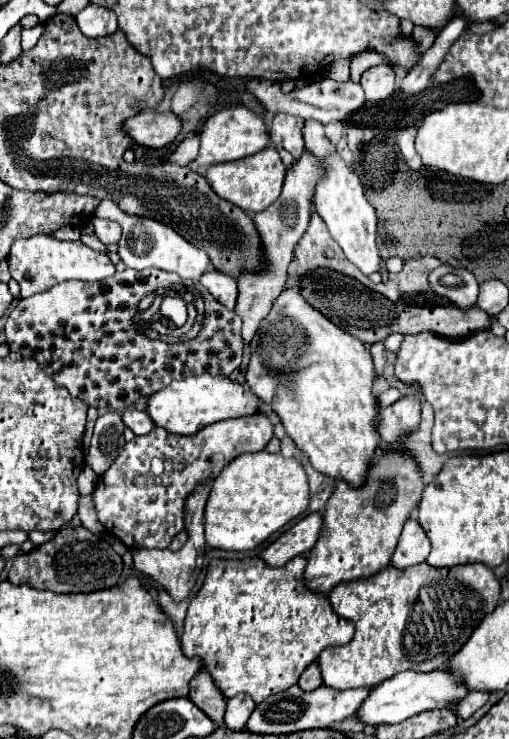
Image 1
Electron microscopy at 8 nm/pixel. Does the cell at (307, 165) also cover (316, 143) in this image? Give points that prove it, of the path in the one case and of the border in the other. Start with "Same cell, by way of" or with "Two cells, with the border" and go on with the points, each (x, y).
Two cells, with the border (305, 149), (319, 158), (320, 163), (326, 168), (325, 177), (319, 182), (315, 192), (313, 210)

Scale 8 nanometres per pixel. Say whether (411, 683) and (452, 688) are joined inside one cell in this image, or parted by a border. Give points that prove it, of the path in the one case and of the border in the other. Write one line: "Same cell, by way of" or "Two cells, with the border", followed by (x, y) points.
Same cell, by way of (432, 687)

